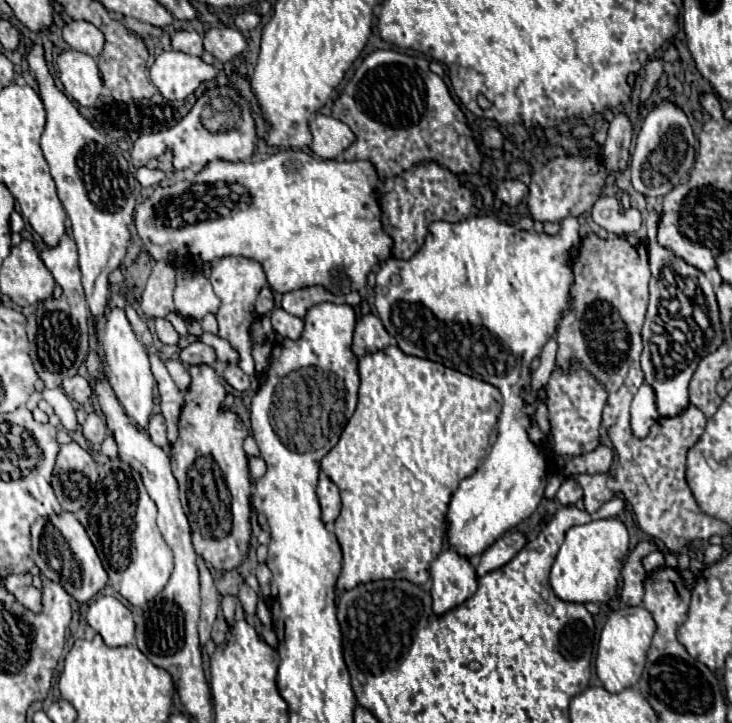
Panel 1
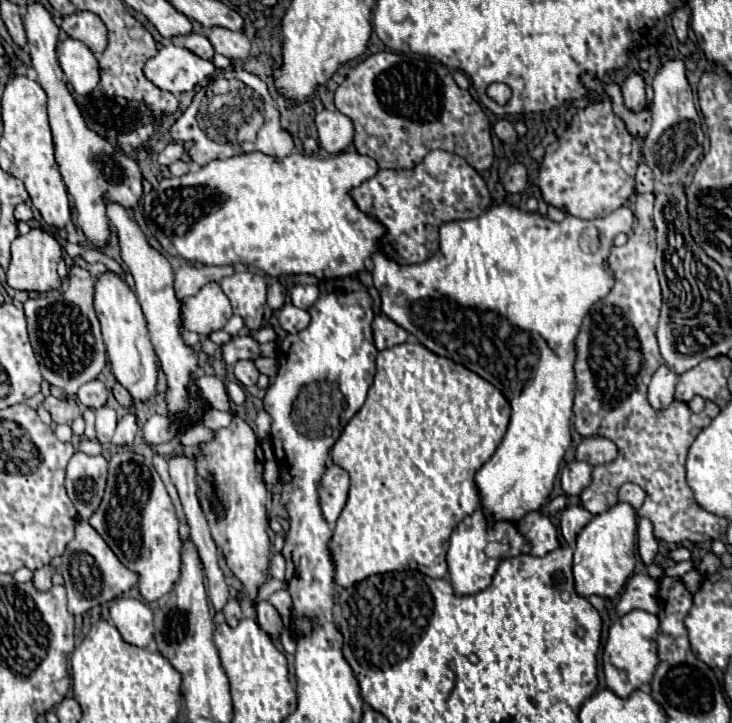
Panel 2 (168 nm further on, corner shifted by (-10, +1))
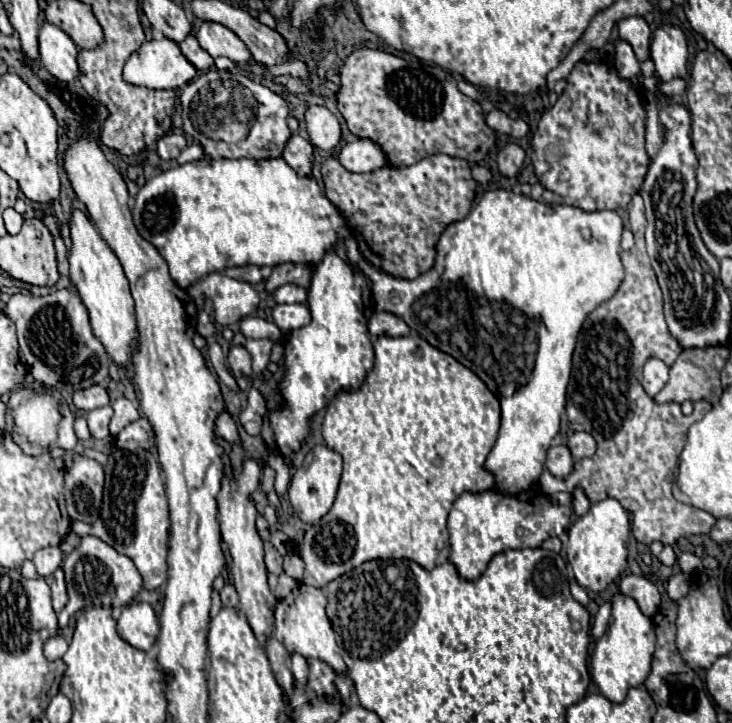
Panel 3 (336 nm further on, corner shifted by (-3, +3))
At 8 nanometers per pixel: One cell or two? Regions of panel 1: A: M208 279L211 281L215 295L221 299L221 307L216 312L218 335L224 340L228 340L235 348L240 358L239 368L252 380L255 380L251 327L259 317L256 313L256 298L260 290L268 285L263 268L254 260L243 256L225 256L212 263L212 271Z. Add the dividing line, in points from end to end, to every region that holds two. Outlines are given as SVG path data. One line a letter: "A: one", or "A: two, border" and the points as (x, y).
A: one

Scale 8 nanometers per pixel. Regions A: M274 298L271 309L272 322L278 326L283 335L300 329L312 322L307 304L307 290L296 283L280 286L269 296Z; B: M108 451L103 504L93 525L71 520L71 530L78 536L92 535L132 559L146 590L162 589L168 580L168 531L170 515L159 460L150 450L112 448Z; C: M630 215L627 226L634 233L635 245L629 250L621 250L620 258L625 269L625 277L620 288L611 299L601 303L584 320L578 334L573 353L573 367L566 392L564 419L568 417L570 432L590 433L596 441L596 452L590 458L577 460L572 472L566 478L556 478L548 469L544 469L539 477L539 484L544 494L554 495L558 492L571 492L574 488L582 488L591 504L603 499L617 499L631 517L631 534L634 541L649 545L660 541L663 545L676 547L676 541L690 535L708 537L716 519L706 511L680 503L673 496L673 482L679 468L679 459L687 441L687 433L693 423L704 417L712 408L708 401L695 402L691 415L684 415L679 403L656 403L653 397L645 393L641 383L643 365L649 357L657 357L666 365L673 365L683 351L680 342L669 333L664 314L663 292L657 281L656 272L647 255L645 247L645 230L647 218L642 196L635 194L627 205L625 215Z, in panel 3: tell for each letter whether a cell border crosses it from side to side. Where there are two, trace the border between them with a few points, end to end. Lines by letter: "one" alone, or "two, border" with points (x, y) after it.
A: two, border (306, 303), (290, 303), (274, 304)
B: one
C: one

